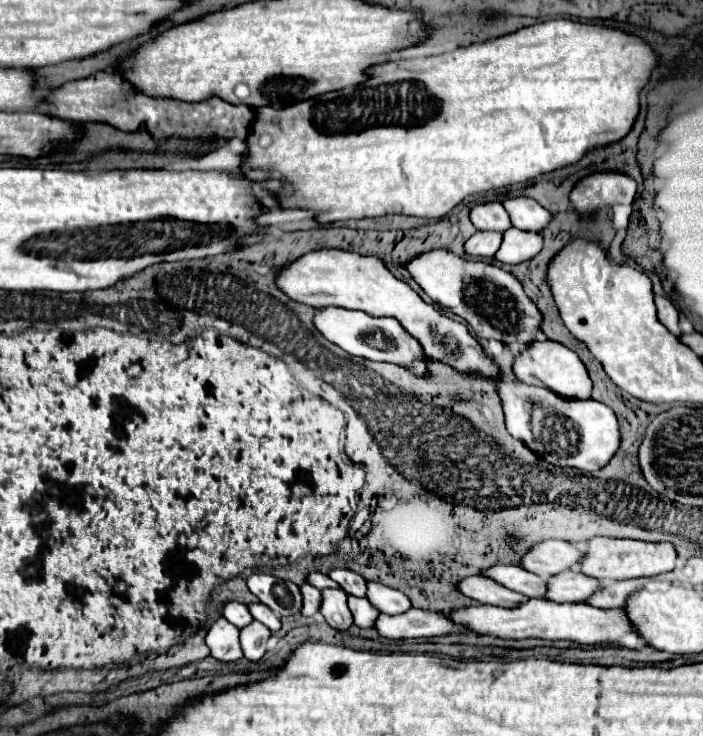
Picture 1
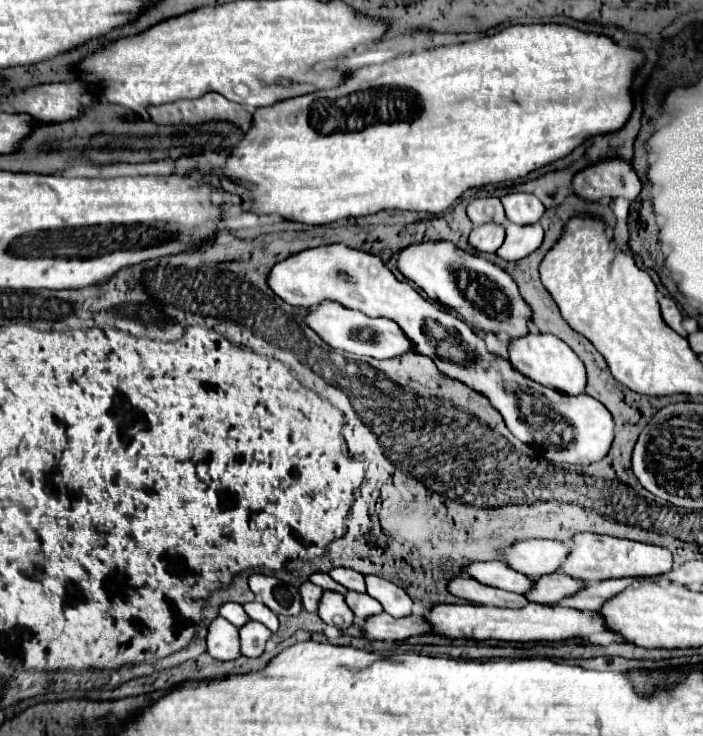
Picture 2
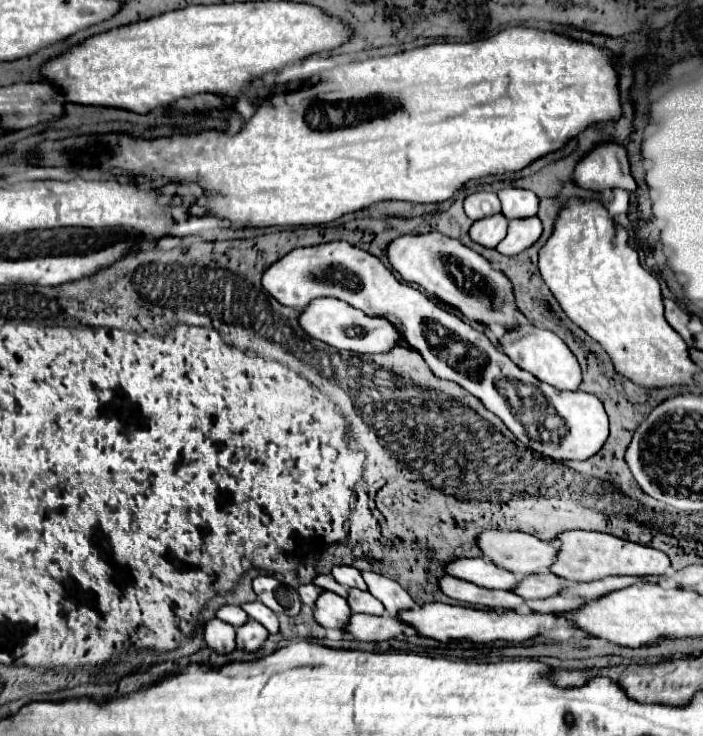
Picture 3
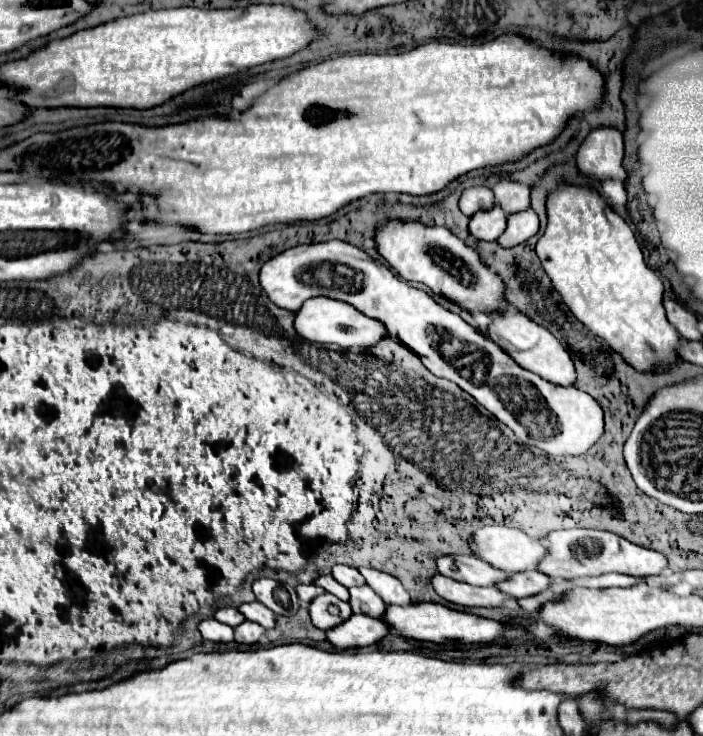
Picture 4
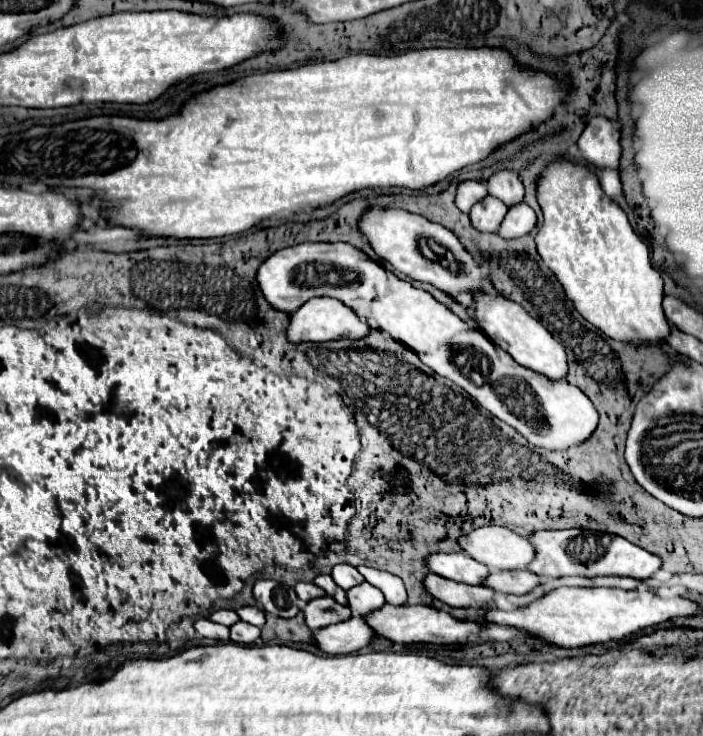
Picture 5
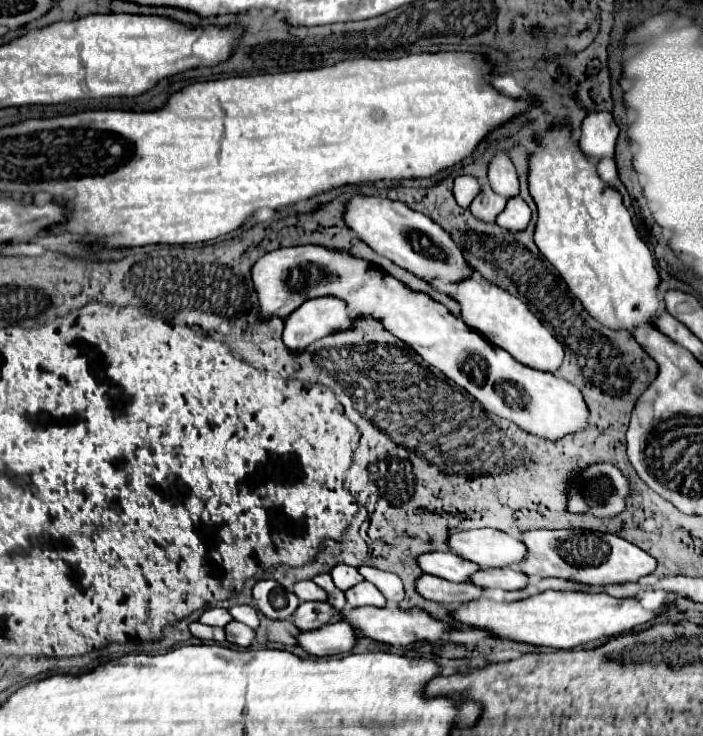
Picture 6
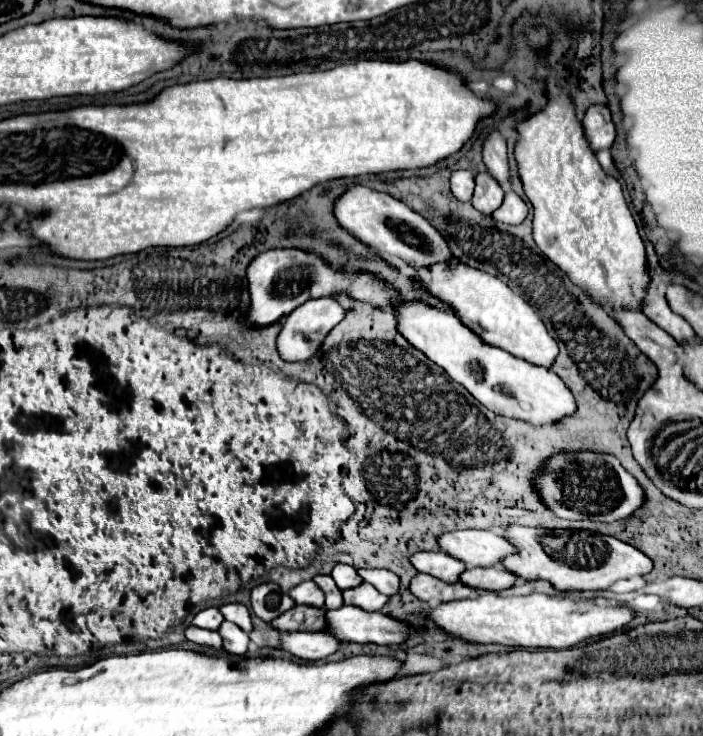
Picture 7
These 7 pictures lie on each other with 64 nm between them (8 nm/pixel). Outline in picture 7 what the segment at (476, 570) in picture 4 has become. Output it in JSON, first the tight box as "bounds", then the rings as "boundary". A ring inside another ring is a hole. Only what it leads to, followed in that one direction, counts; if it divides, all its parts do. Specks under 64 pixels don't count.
{"bounds":[410,552,466,582],"boundary":[[[416,552],[410,556],[410,564],[424,574],[430,574],[442,582],[458,582],[460,572],[466,570],[460,560],[452,560],[452,556],[444,556],[444,552]]]}

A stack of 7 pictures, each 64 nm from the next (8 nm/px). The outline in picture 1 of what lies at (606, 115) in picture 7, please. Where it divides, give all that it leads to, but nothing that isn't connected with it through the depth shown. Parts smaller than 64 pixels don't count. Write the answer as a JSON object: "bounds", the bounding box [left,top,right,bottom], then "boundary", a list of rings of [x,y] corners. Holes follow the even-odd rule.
{"bounds":[570,172,636,216],"boundary":[[[594,172],[576,182],[570,200],[580,214],[588,216],[590,212],[598,212],[606,206],[610,208],[614,204],[632,204],[636,190],[636,180],[624,172]]]}

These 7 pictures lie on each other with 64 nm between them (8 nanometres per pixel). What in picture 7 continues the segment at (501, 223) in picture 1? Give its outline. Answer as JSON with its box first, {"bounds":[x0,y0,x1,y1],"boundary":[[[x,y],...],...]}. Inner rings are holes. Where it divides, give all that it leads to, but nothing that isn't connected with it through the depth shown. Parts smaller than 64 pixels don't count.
{"bounds":[450,170,474,200],"boundary":[[[454,170],[450,176],[450,188],[458,200],[470,200],[474,192],[474,174],[470,170]]]}

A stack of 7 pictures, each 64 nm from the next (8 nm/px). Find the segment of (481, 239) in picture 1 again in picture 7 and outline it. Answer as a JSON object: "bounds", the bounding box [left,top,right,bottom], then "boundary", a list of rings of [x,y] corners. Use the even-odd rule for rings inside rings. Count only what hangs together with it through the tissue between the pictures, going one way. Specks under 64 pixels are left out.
{"bounds":[472,172,504,214],"boundary":[[[478,172],[474,180],[476,180],[476,190],[472,196],[474,208],[480,212],[488,212],[488,214],[494,212],[504,198],[504,190],[500,188],[498,180],[494,180],[490,172]]]}

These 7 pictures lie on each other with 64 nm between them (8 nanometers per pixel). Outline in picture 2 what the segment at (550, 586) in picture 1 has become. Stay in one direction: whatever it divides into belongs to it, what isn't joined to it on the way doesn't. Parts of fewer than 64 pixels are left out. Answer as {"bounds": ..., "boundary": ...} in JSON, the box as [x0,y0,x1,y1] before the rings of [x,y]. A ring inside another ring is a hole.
{"bounds":[524,572,584,604],"boundary":[[[552,572],[546,576],[540,576],[532,582],[532,588],[524,594],[530,602],[538,604],[552,604],[556,600],[562,600],[564,596],[570,596],[584,588],[584,582],[572,580],[570,576],[564,576],[562,572]]]}

